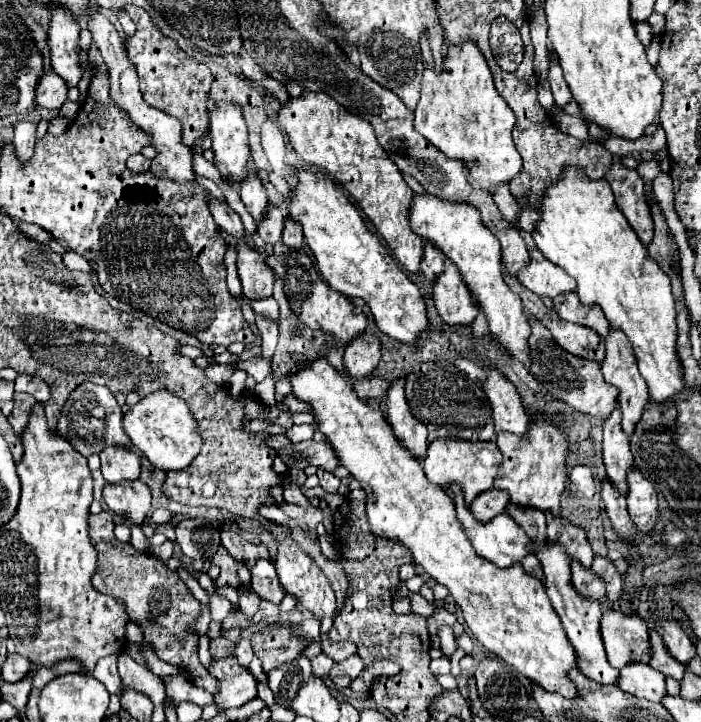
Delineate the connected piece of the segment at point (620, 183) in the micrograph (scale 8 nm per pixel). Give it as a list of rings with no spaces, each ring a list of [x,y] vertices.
[[[616,156],[610,172],[606,172],[606,180],[616,194],[618,210],[626,216],[628,224],[642,240],[642,244],[648,246],[654,236],[654,222],[650,216],[650,206],[644,198],[644,186],[638,172],[624,168],[620,158]]]

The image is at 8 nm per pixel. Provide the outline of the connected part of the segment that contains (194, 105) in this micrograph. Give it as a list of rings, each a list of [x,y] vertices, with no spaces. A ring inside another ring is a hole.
[[[130,4],[128,12],[130,18],[136,22],[136,34],[128,38],[126,48],[128,54],[134,56],[142,96],[148,104],[156,104],[162,112],[178,118],[184,126],[182,130],[186,130],[188,114],[208,114],[208,92],[212,82],[210,68],[184,54],[174,40],[162,36],[162,32],[152,24],[146,10]]]

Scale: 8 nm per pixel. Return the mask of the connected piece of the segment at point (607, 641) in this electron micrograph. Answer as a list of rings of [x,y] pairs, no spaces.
[[[618,610],[604,612],[602,640],[606,646],[608,662],[618,670],[632,662],[648,664],[652,658],[648,624],[642,622],[638,614],[622,616]]]

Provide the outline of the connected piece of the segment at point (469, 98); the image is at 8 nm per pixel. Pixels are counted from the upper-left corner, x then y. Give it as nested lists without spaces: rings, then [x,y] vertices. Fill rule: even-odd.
[[[474,42],[448,46],[442,72],[436,74],[434,64],[424,66],[422,96],[416,108],[414,128],[438,150],[454,160],[462,160],[468,168],[472,188],[492,192],[500,184],[508,184],[522,170],[522,158],[512,142],[514,112],[496,92],[488,64]]]

